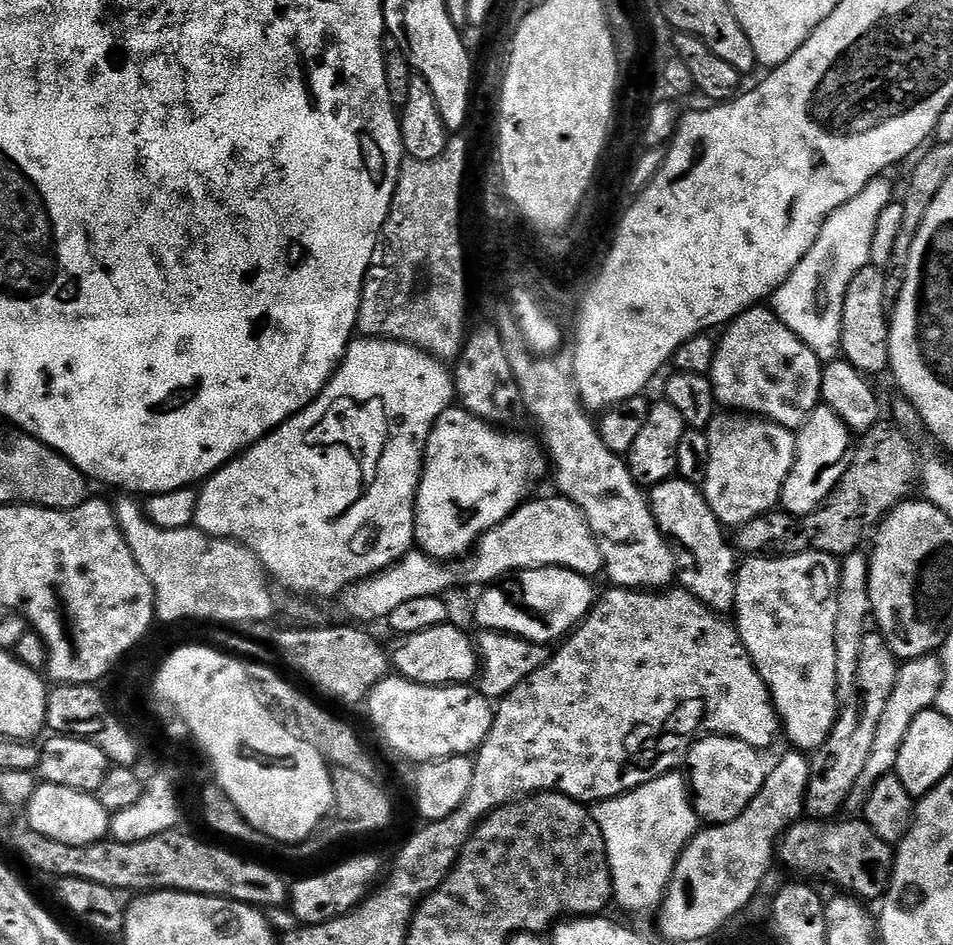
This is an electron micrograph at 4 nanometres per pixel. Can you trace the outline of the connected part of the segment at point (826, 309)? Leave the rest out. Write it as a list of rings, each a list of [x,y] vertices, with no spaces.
[[[880,178],[870,181],[861,192],[854,194],[854,198],[850,198],[850,202],[834,210],[834,214],[824,220],[814,246],[810,246],[784,285],[774,293],[776,317],[821,362],[835,360],[841,355],[840,331],[846,290],[850,290],[854,274],[869,267],[870,242],[874,242],[874,226],[878,226],[878,214],[882,214],[882,210],[893,203],[892,188],[882,181]]]

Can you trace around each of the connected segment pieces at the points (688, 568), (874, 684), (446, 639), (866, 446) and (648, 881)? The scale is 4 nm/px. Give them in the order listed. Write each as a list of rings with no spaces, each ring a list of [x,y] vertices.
[[[664,480],[651,489],[650,503],[656,524],[676,559],[679,587],[694,594],[707,608],[731,613],[736,607],[738,552],[729,537],[724,537],[725,525],[710,510],[703,491],[689,480]]]
[[[879,630],[865,632],[862,638],[862,647],[858,653],[856,691],[852,693],[852,699],[839,709],[830,738],[826,738],[823,746],[816,749],[811,757],[810,782],[806,786],[806,798],[804,799],[804,811],[811,819],[831,821],[841,815],[840,807],[843,809],[847,805],[848,795],[854,790],[854,786],[862,774],[862,769],[866,767],[866,758],[870,758],[870,750],[874,746],[874,733],[878,730],[878,722],[886,711],[886,702],[894,690],[897,667],[897,658],[890,650],[883,633]]]
[[[449,622],[443,624],[442,626],[434,626],[430,630],[422,630],[418,634],[410,634],[409,636],[401,636],[395,642],[396,645],[391,645],[390,648],[390,664],[393,669],[399,675],[403,676],[405,680],[409,680],[410,682],[414,682],[415,684],[429,684],[430,686],[434,686],[435,688],[442,688],[446,684],[467,684],[471,685],[473,681],[477,679],[478,673],[480,671],[480,653],[478,651],[478,644],[475,639],[472,640],[470,637],[467,636],[466,633],[463,632],[460,628],[455,628],[455,623]]]
[[[881,422],[871,428],[869,432],[863,433],[861,440],[864,441],[861,444],[859,441],[855,445],[852,465],[848,467],[846,474],[838,482],[838,486],[834,486],[831,494],[813,512],[805,516],[791,516],[790,513],[783,510],[773,510],[762,514],[735,529],[735,547],[748,558],[754,556],[797,556],[807,552],[825,552],[831,556],[843,558],[848,553],[857,551],[863,545],[860,543],[863,542],[864,535],[868,531],[869,535],[892,509],[909,499],[913,495],[912,487],[915,489],[918,484],[916,448],[904,437],[907,435],[899,427],[889,424]]]
[[[679,771],[670,772],[632,792],[591,805],[590,811],[606,842],[615,903],[628,912],[659,909],[676,860],[698,831],[698,817],[690,803],[685,777]]]

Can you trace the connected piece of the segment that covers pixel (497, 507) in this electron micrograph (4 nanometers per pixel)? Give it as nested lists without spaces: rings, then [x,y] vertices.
[[[453,406],[445,410],[434,422],[432,433],[428,439],[428,446],[424,453],[424,470],[420,473],[420,489],[416,492],[416,539],[419,551],[424,552],[427,556],[432,556],[435,560],[451,562],[461,559],[468,555],[481,536],[486,535],[494,526],[501,524],[505,518],[512,512],[516,511],[521,504],[529,499],[530,493],[528,488],[532,488],[544,475],[549,475],[550,461],[546,455],[545,449],[541,447],[535,439],[531,440],[528,436],[519,436],[516,432],[501,430],[497,425],[490,424],[486,420],[479,420],[473,412],[467,412],[463,406]]]

